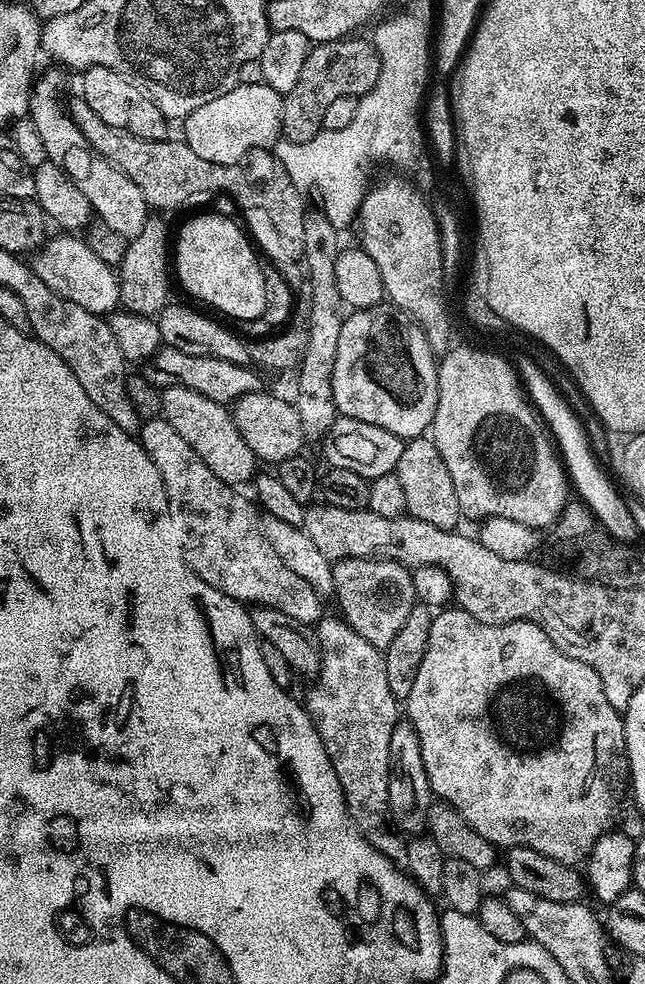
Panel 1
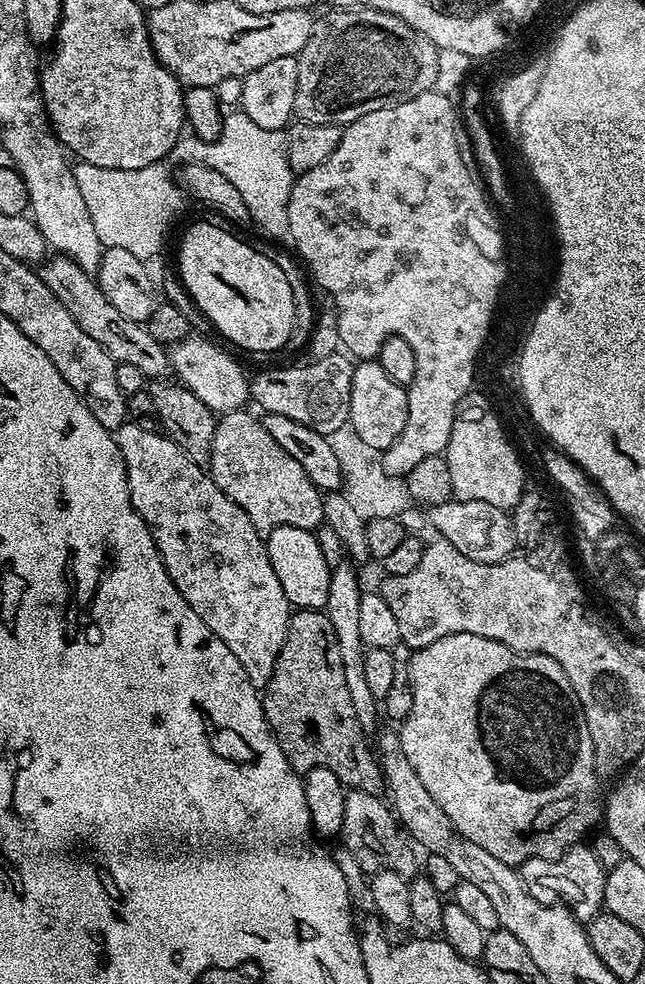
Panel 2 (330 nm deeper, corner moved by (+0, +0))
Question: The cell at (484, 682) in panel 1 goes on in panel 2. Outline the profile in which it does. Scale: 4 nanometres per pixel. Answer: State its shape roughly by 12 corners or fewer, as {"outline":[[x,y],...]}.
{"outline":[[408,657],[406,754],[462,834],[554,860],[602,820],[554,658]]}

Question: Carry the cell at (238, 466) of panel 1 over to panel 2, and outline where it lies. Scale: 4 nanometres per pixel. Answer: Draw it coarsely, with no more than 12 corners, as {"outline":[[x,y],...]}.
{"outline":[[248,410],[206,465],[261,534],[315,530],[324,497]]}

